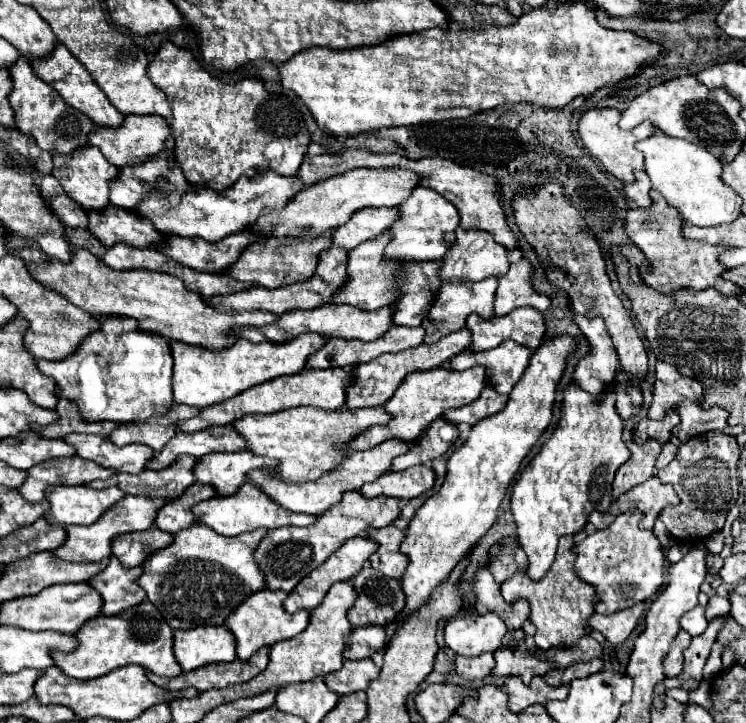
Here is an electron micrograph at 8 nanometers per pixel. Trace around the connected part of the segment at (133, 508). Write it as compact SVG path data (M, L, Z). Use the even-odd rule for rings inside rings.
M124 496L112 508L108 508L108 512L104 512L104 516L100 516L100 520L96 520L96 524L90 524L86 528L68 526L68 540L64 540L64 544L54 550L54 556L62 558L62 560L68 560L68 562L102 562L102 560L106 560L112 554L110 540L114 536L126 534L126 532L136 532L136 530L148 530L148 528L152 528L156 510L162 504L164 504L162 498Z

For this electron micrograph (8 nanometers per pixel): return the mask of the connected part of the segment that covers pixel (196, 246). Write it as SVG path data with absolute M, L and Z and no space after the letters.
M238 232L236 236L226 236L224 240L218 242L172 236L172 240L168 240L168 248L158 250L188 268L214 272L220 268L222 270L228 268L228 264L232 264L246 246L256 242L252 238L254 236L248 232Z

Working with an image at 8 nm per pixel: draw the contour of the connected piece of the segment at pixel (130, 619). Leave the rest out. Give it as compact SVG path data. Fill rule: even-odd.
M144 600L142 604L136 604L116 616L92 618L84 622L80 632L74 632L74 638L76 648L72 652L56 650L52 652L52 660L66 676L76 680L92 680L126 664L138 664L146 670L152 670L154 674L168 678L182 672L180 664L174 660L170 626L150 600Z

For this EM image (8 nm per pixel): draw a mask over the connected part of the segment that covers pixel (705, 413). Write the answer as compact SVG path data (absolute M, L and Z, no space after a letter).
M680 400L680 404L676 404L676 414L680 416L680 424L672 430L672 436L676 436L680 442L710 430L724 430L728 418L728 412L720 406L706 410L690 400Z

